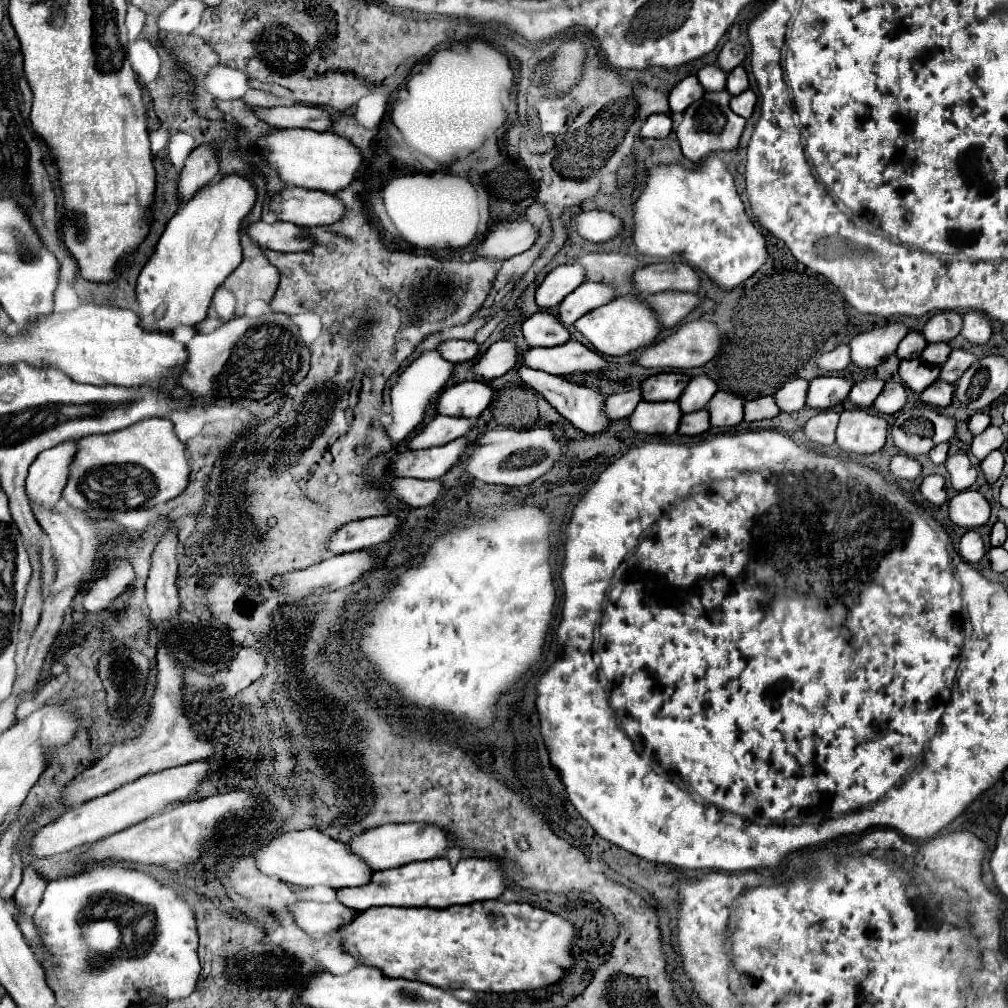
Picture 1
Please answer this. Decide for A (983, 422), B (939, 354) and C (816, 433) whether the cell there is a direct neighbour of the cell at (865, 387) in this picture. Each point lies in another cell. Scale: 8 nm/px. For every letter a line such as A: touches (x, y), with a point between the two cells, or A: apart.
A: apart
B: apart
C: apart

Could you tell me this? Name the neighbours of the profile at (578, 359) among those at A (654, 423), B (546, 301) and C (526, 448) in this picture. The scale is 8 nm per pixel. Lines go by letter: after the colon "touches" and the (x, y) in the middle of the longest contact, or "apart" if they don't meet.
A: apart
B: apart
C: apart

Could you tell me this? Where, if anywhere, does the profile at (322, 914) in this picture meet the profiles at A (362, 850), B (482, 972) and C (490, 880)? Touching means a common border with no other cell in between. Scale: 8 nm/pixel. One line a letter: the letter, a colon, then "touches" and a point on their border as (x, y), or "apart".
A: apart
B: touches (349, 922)
C: touches (347, 906)

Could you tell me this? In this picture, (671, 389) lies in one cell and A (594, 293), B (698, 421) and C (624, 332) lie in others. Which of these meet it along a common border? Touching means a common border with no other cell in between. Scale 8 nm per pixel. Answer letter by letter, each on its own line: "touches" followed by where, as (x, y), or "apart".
A: apart
B: apart
C: apart

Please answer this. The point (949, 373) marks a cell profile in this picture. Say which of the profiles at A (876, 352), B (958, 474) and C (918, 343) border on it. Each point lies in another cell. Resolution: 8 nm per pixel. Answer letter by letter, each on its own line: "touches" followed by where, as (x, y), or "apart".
A: apart
B: apart
C: apart

